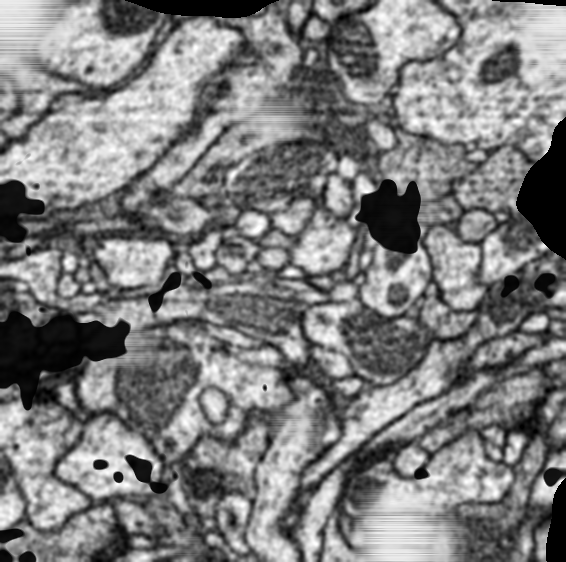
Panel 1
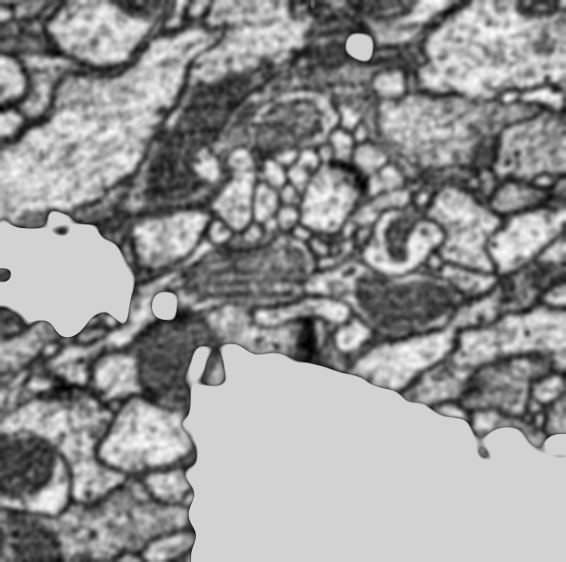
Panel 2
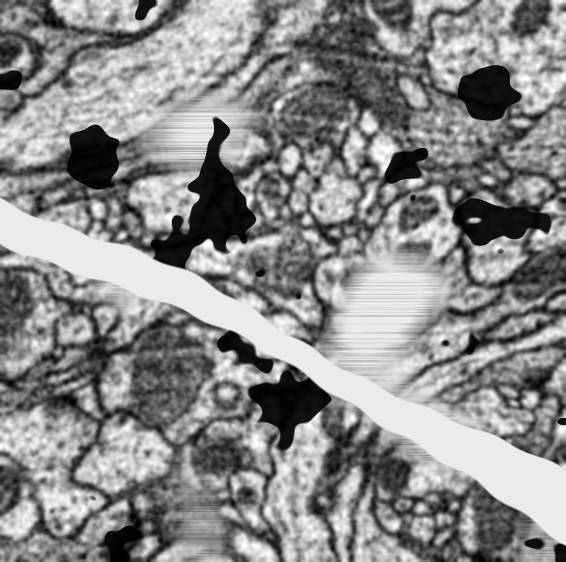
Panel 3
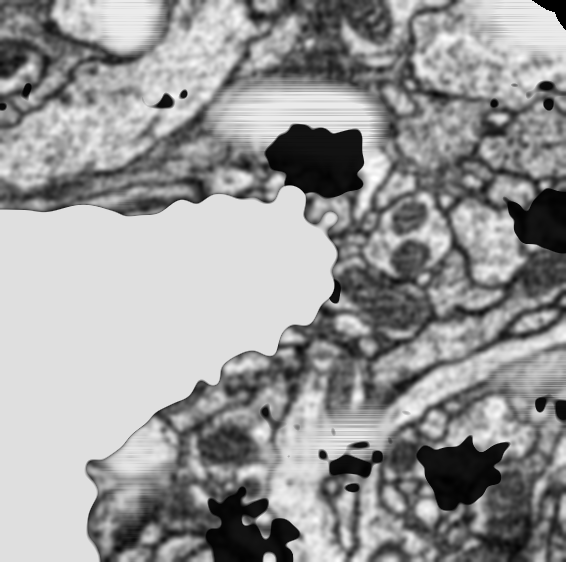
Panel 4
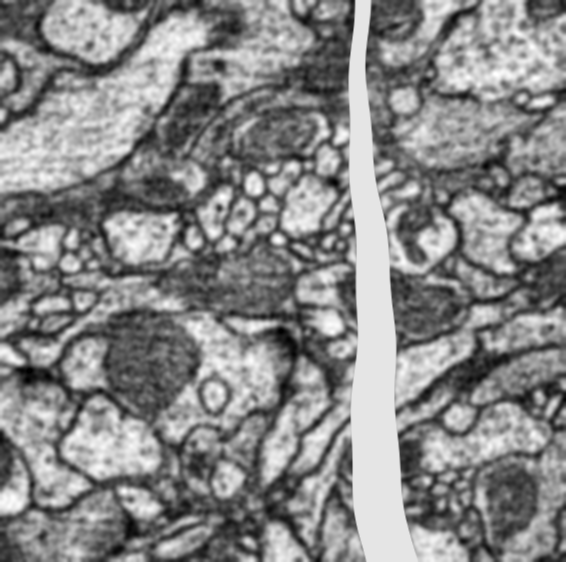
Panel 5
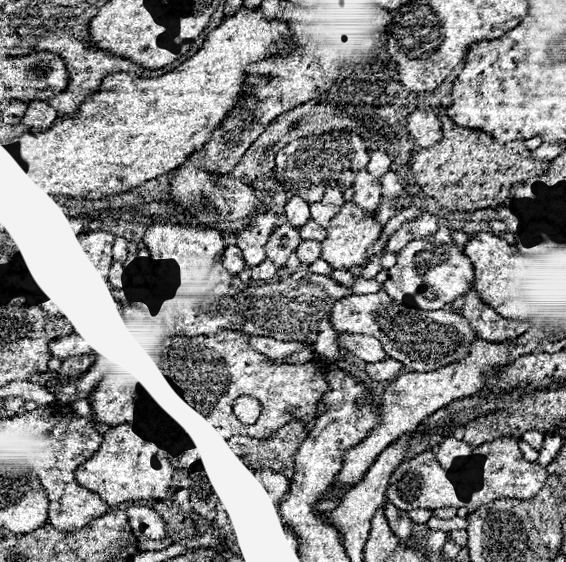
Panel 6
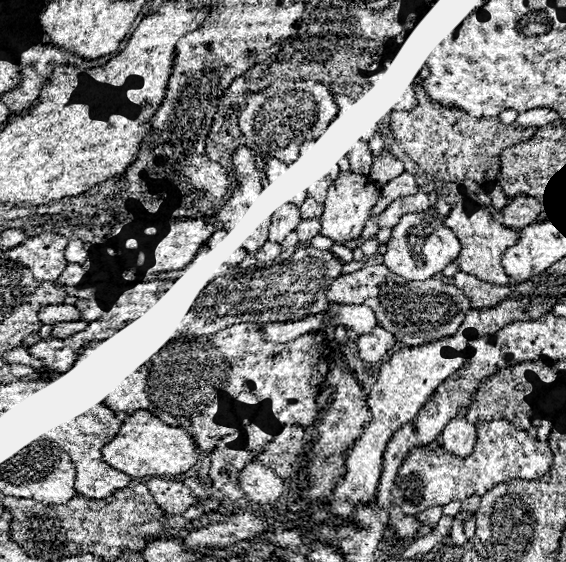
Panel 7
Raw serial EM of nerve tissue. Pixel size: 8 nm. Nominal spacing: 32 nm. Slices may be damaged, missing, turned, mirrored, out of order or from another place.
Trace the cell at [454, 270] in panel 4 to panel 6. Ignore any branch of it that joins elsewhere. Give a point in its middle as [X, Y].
[491, 327]

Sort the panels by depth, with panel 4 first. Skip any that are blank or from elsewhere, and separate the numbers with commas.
4, 3, 1, 6, 5, 7, 2

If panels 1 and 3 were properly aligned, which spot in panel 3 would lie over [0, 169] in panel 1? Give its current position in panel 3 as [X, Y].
[17, 125]

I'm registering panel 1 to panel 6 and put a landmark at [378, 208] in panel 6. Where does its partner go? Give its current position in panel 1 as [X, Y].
[352, 208]

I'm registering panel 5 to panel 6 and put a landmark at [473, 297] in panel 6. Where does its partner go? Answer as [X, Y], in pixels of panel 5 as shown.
[461, 257]

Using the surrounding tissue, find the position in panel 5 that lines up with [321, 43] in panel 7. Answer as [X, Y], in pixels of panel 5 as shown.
[331, 74]

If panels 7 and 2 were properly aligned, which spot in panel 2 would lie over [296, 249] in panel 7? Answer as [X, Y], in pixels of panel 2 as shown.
[276, 235]

